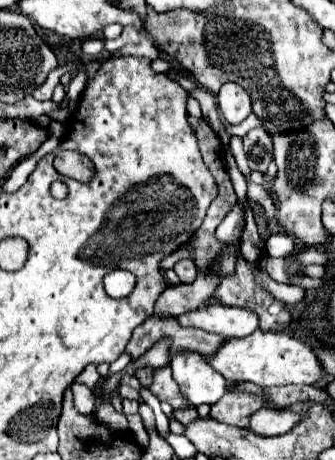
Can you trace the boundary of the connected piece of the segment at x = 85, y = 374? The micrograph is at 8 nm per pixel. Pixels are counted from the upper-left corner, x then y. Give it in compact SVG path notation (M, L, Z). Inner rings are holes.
M87 365L87 367L79 373L79 377L75 379L75 383L83 383L83 385L87 385L89 389L95 389L95 385L99 383L99 379L101 379L101 375L97 373L95 365Z

